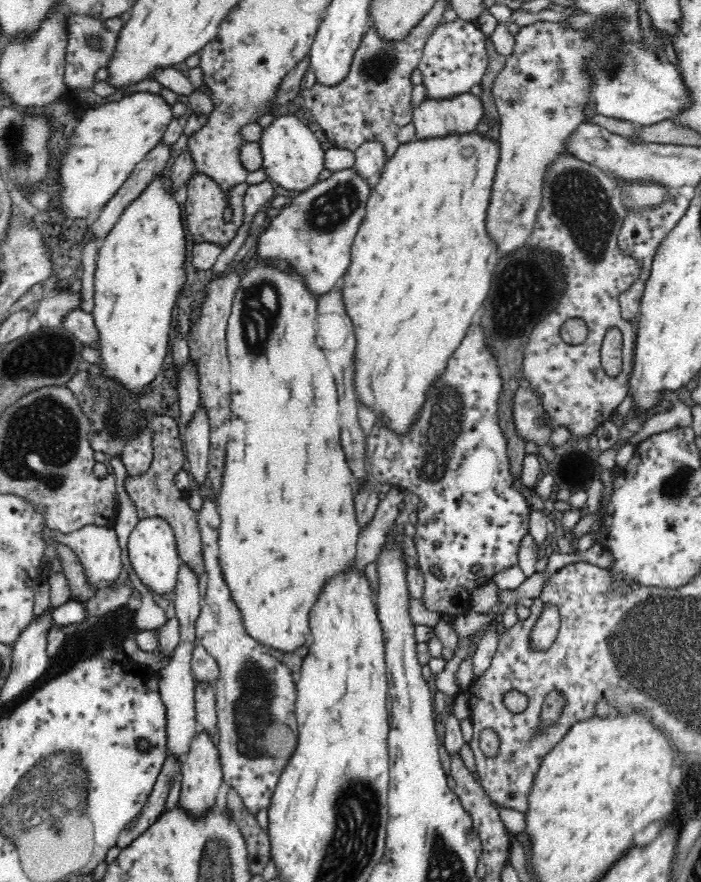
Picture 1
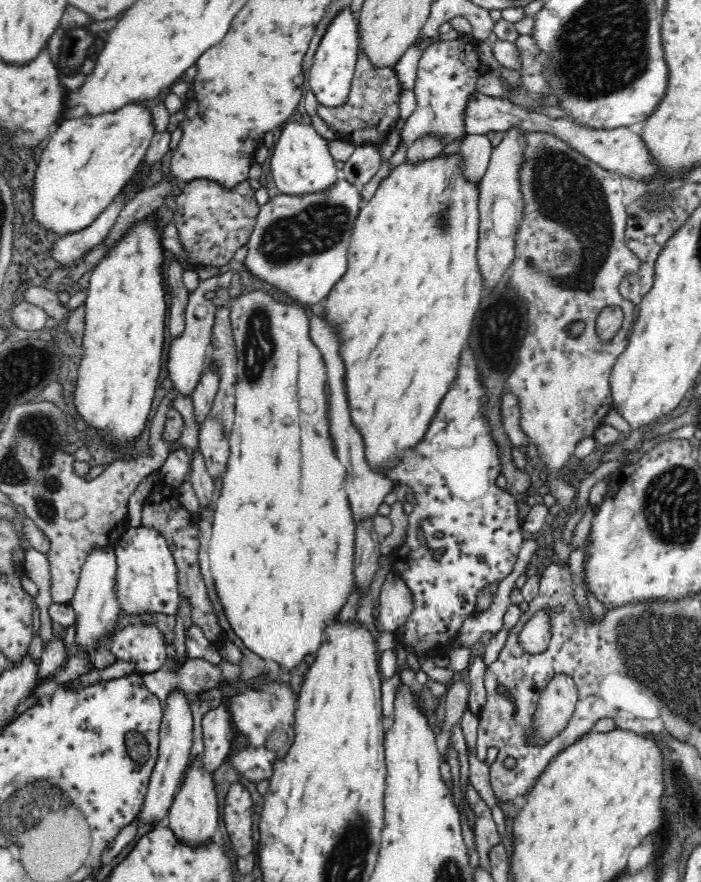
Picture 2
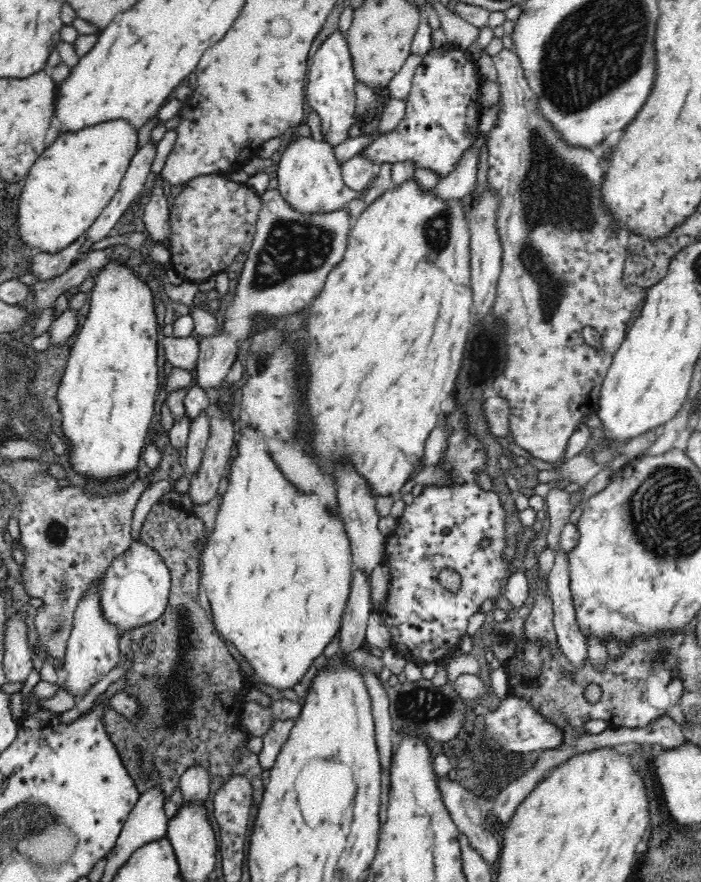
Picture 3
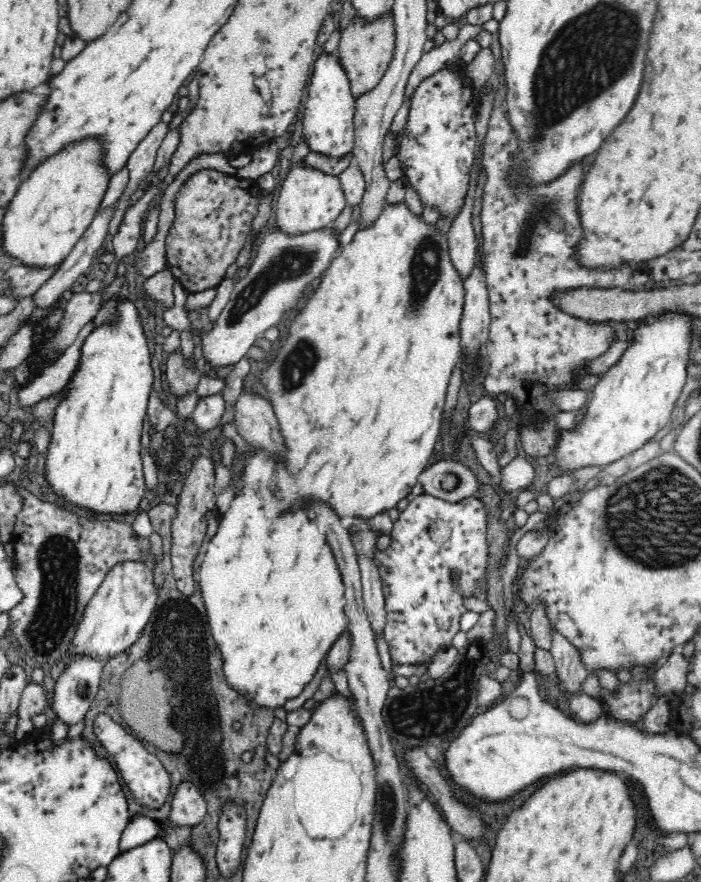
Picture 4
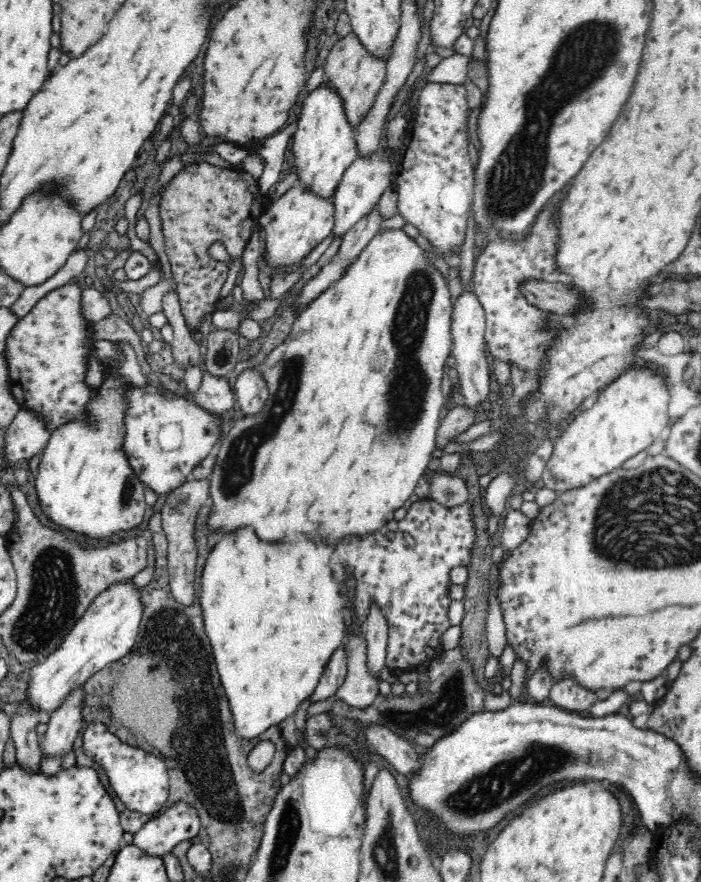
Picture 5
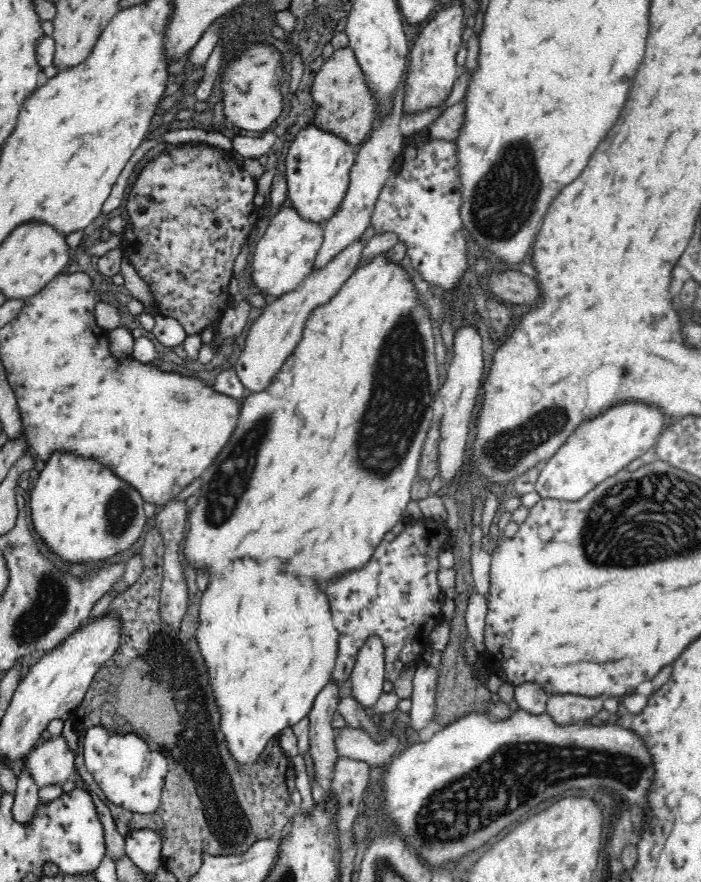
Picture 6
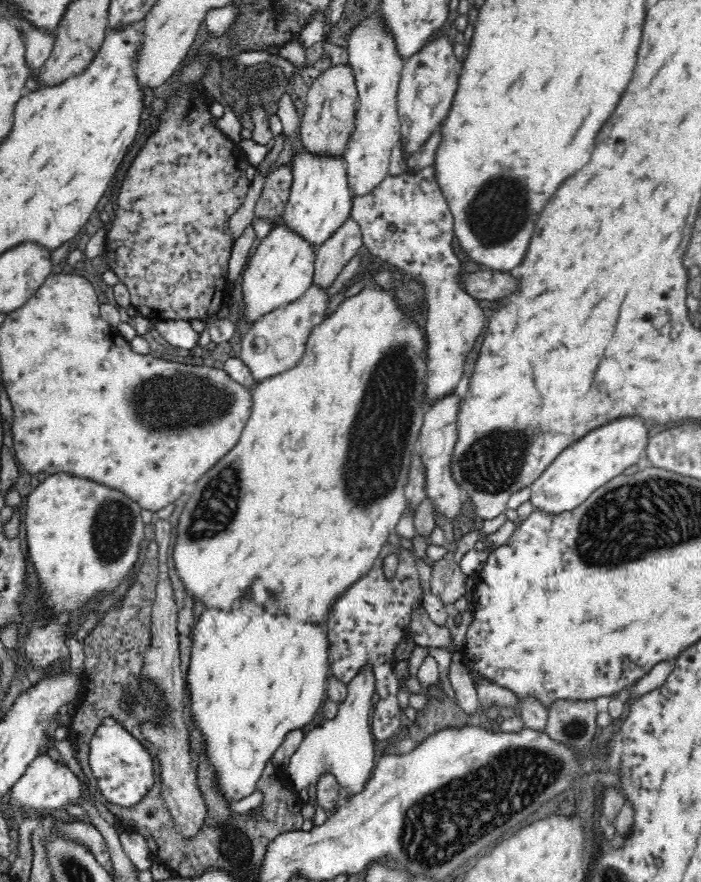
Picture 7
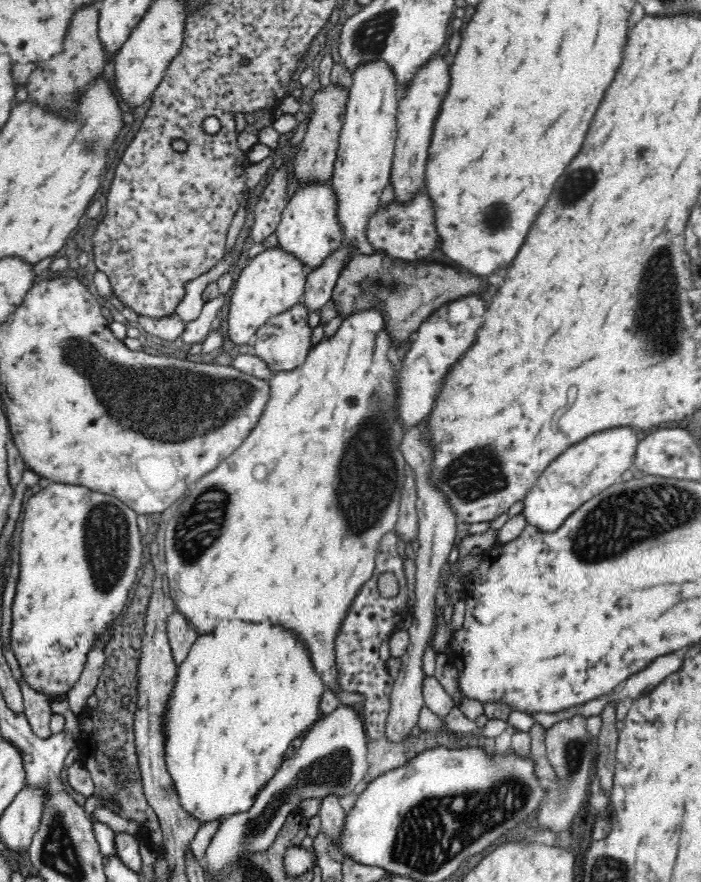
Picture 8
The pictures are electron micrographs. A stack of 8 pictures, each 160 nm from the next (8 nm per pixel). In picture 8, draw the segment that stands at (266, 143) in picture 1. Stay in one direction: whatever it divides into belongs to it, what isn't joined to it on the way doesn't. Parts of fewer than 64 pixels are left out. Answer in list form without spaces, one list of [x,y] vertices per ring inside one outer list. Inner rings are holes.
[[[280,247],[264,250],[254,260],[248,262],[233,283],[234,292],[230,296],[227,316],[229,340],[239,346],[251,345],[261,326],[265,326],[273,316],[289,311],[295,304],[300,303],[307,273],[302,262]]]

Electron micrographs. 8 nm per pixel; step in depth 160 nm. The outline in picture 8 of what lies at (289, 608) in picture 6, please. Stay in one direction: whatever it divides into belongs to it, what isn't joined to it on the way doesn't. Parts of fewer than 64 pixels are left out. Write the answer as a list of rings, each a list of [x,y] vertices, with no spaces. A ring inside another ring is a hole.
[[[220,622],[218,628],[208,636],[197,637],[187,657],[177,666],[174,688],[168,694],[168,702],[166,702],[164,710],[164,760],[168,773],[172,777],[178,801],[180,801],[180,808],[192,815],[194,819],[198,819],[202,825],[214,820],[220,822],[233,814],[245,813],[250,810],[258,793],[284,762],[290,743],[296,738],[303,737],[309,728],[321,718],[320,712],[318,712],[319,702],[325,689],[323,680],[317,676],[312,667],[312,661],[310,661],[310,655],[308,655],[304,643],[288,629],[268,624],[268,630],[248,630],[248,624]]]

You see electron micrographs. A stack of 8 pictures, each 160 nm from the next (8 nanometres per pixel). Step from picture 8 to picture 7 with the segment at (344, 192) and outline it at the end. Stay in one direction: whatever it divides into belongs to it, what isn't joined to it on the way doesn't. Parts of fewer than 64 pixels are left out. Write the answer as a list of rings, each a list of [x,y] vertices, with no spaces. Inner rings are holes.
[[[373,13],[364,19],[350,35],[349,66],[358,93],[354,130],[342,154],[346,165],[348,187],[353,197],[361,197],[377,187],[388,176],[392,149],[401,142],[397,114],[397,90],[405,60],[398,55],[394,38],[381,16]]]

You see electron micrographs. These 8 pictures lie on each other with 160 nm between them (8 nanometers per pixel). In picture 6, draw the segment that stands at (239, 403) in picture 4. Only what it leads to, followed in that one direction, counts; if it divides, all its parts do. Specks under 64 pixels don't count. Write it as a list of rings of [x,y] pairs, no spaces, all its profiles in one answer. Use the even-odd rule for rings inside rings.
[[[361,238],[346,247],[340,256],[331,260],[324,268],[312,271],[300,288],[284,293],[279,299],[270,300],[263,313],[247,329],[244,345],[237,351],[232,364],[242,384],[249,393],[264,391],[285,365],[286,359],[294,352],[309,314],[319,306],[326,304],[356,270],[365,244]]]

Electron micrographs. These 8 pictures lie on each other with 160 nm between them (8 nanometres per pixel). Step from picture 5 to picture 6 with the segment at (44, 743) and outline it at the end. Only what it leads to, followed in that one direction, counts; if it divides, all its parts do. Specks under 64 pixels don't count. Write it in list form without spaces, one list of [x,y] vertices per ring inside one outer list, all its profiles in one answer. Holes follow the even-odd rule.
[[[62,736],[53,737],[27,756],[22,773],[36,783],[38,790],[53,785],[62,788],[75,773],[74,759],[66,740]]]

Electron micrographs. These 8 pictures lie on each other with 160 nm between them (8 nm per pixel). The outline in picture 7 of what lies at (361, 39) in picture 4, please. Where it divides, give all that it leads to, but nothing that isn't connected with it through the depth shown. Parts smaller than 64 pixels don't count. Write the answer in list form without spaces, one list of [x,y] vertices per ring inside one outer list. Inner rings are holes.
[[[336,65],[319,75],[307,90],[306,110],[298,129],[306,151],[314,155],[324,155],[324,157],[342,156],[348,144],[348,138],[354,130],[357,102],[358,93],[349,65]]]

